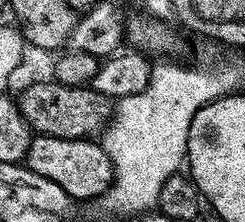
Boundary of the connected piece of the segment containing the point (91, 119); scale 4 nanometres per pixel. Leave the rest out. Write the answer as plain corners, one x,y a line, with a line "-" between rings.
50,78
28,85
16,96
16,103
31,133
52,138
84,140
97,137
110,123
112,115
111,97
100,94
92,86
64,86

